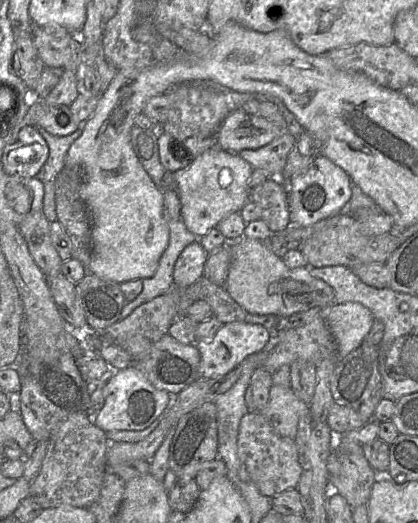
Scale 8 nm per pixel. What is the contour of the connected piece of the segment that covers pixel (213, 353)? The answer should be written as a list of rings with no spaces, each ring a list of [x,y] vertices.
[[[245,321],[222,324],[212,338],[195,340],[194,345],[200,353],[198,378],[213,378],[228,374],[247,356],[261,351],[268,340],[269,332],[262,325]]]

